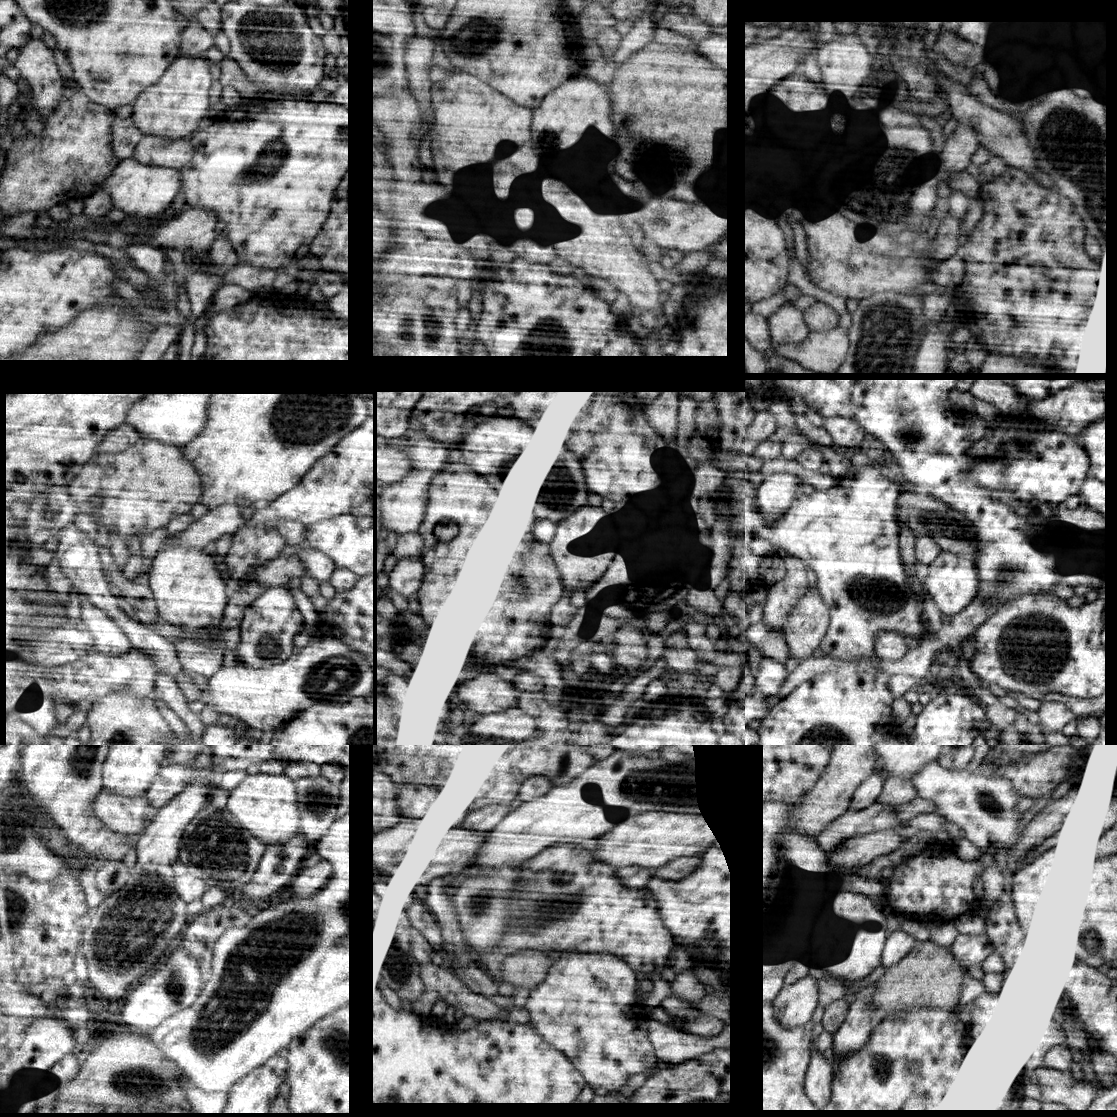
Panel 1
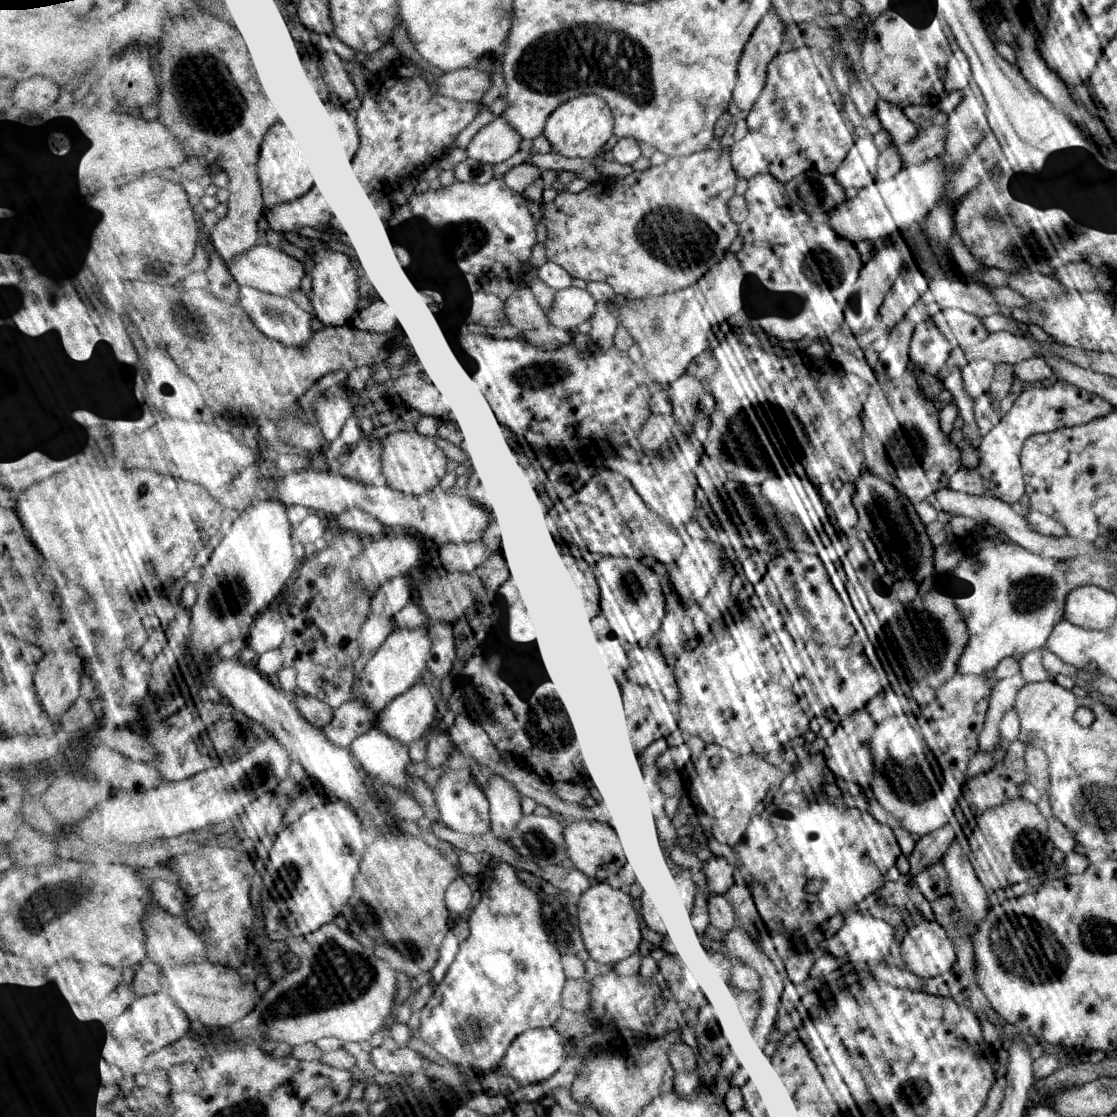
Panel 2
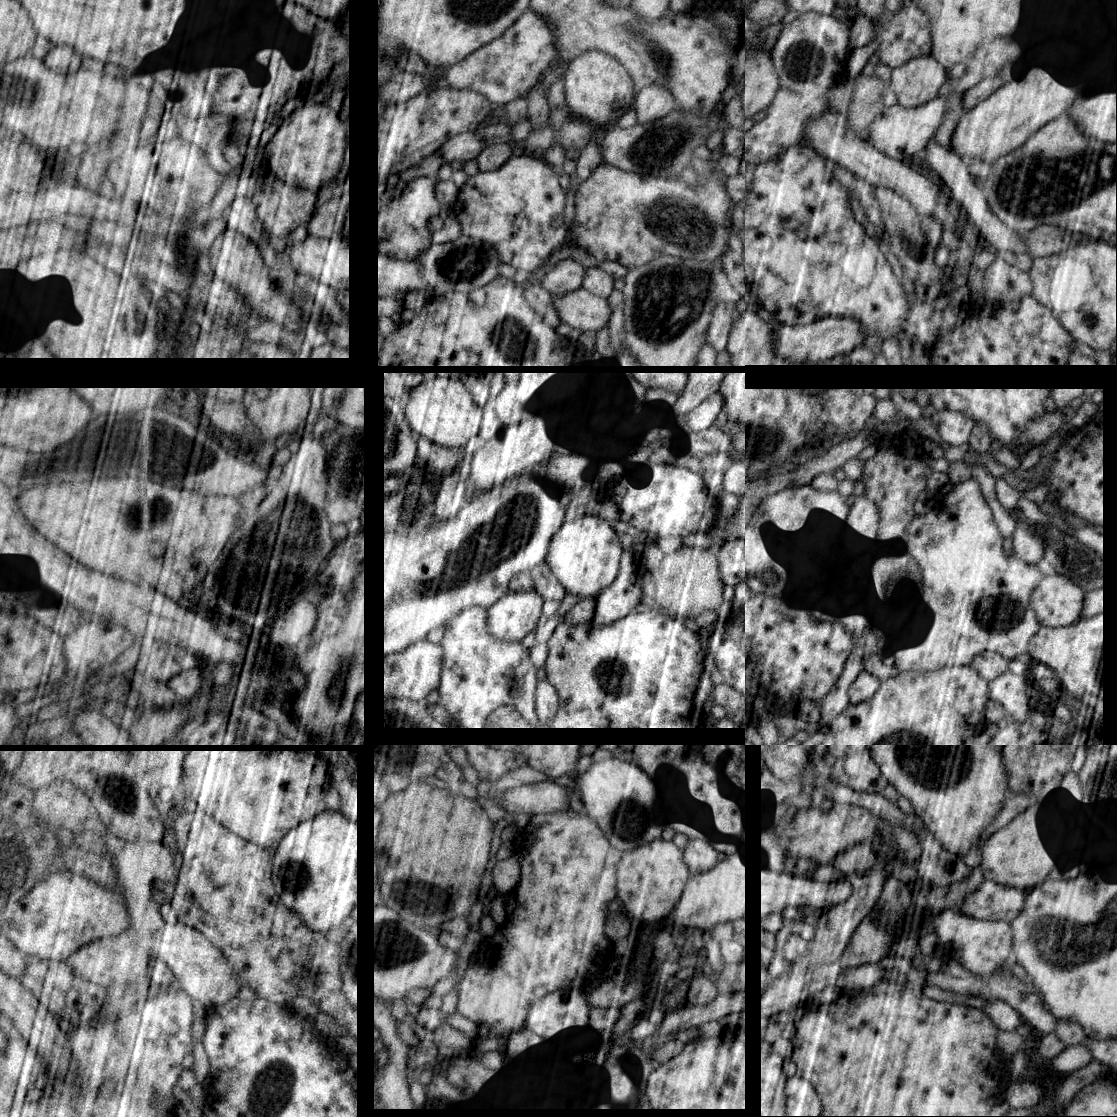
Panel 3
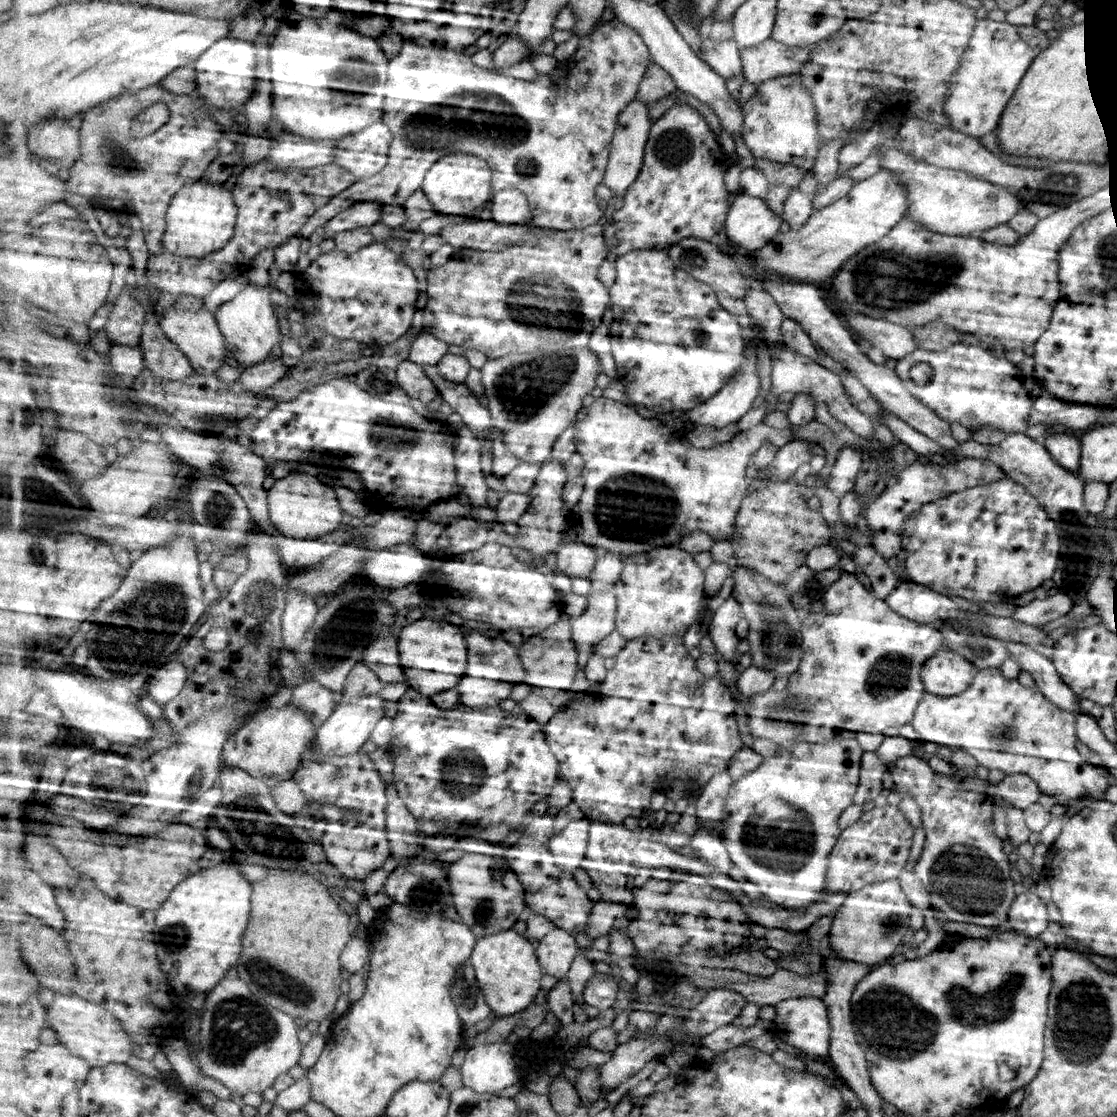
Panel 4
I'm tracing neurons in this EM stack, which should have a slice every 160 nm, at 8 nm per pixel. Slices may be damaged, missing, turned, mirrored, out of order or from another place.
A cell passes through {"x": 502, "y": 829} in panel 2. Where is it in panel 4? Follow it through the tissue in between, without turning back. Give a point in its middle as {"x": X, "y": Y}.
{"x": 404, "y": 831}

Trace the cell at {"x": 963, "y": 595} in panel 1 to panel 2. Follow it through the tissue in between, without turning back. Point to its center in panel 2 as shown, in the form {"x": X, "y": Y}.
{"x": 1088, "y": 607}

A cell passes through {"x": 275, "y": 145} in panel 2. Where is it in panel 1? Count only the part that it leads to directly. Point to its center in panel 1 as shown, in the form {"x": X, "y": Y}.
{"x": 189, "y": 594}

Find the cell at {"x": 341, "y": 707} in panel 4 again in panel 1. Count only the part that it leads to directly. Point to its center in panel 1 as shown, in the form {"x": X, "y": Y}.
{"x": 795, "y": 1006}

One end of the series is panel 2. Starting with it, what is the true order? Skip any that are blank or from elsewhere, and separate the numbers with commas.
2, 4, 3, 1

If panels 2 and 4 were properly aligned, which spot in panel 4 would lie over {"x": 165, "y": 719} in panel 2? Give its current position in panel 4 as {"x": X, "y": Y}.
{"x": 71, "y": 765}

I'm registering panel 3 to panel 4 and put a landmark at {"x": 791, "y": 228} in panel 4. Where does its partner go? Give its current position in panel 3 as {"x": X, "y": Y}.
{"x": 925, "y": 139}

